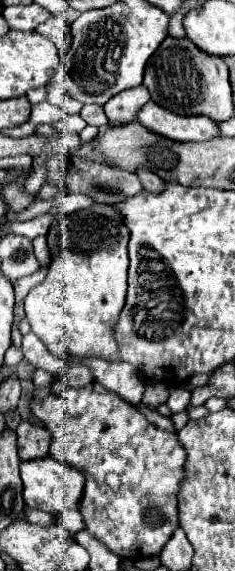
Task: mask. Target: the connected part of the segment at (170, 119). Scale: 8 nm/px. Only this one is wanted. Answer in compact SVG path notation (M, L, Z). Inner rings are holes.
M154 100L146 102L136 120L154 134L162 134L178 142L198 142L218 136L214 120L206 116L178 116L160 108Z

